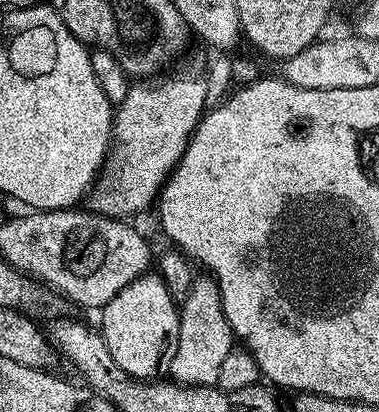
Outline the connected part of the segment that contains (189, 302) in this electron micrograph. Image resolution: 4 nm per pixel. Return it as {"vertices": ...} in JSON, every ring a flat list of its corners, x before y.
{"vertices":[[200,275,191,283,191,293,181,302,179,311,179,337,177,350,173,354,173,362,169,369,169,376,174,383,185,384,189,388,209,388,219,383,221,362,233,355,233,333,229,322,225,318,225,310,221,302,218,283,210,275]]}

